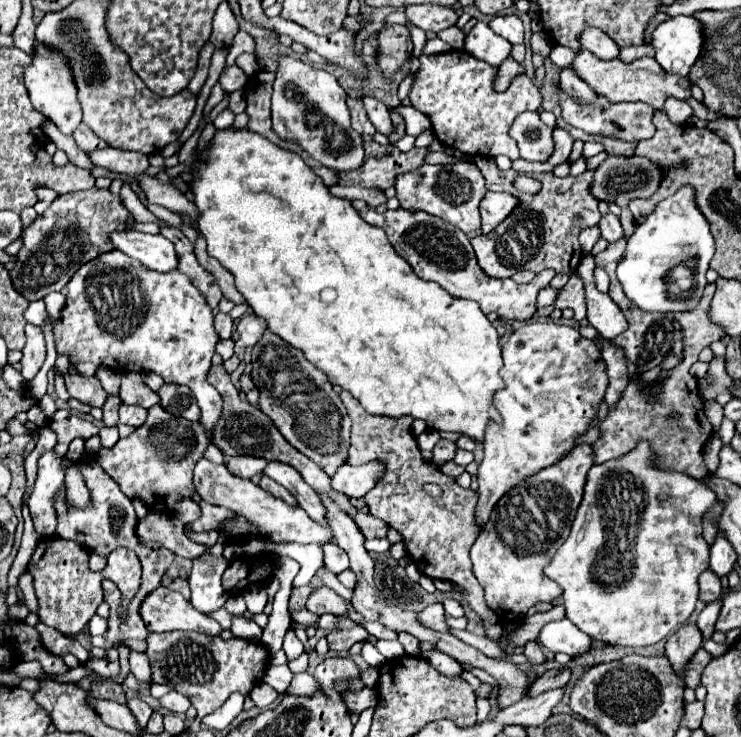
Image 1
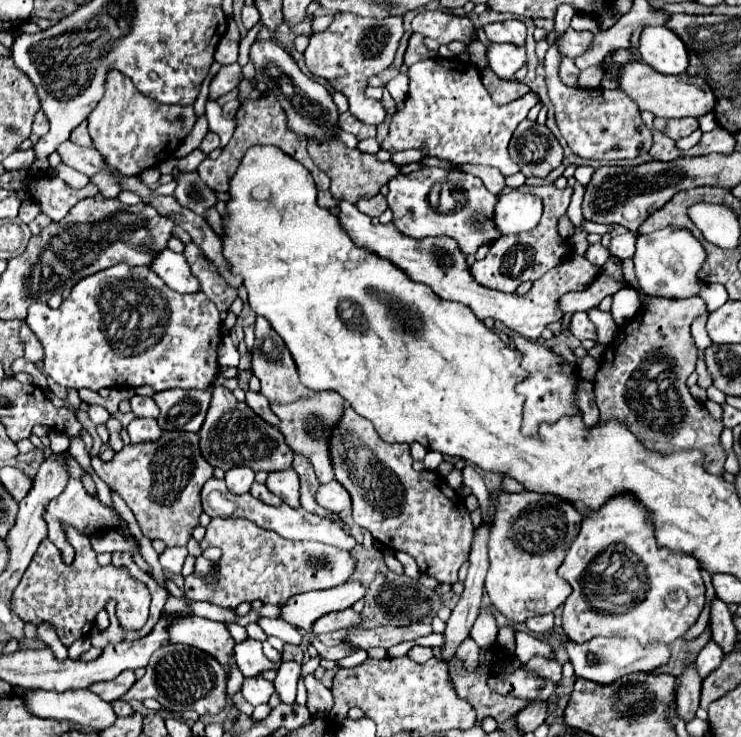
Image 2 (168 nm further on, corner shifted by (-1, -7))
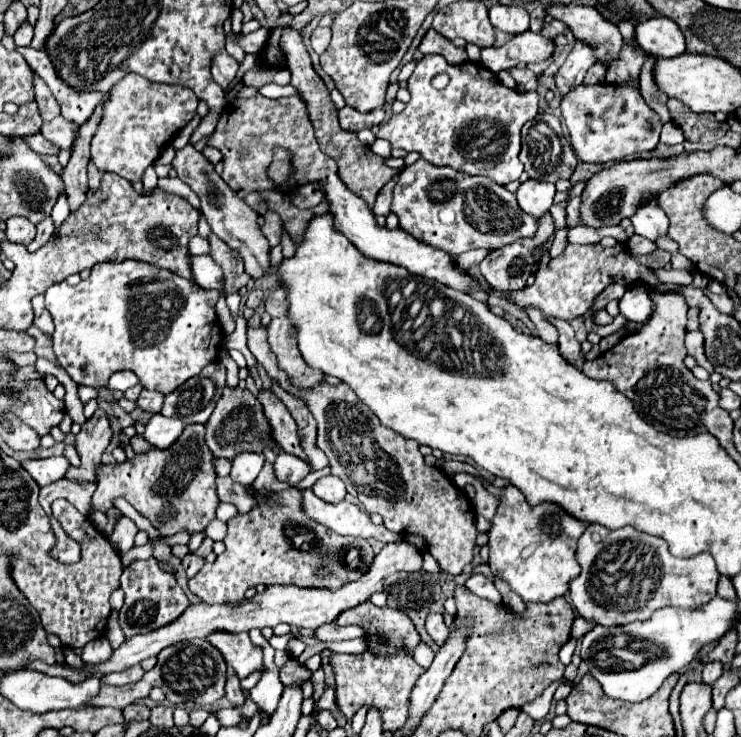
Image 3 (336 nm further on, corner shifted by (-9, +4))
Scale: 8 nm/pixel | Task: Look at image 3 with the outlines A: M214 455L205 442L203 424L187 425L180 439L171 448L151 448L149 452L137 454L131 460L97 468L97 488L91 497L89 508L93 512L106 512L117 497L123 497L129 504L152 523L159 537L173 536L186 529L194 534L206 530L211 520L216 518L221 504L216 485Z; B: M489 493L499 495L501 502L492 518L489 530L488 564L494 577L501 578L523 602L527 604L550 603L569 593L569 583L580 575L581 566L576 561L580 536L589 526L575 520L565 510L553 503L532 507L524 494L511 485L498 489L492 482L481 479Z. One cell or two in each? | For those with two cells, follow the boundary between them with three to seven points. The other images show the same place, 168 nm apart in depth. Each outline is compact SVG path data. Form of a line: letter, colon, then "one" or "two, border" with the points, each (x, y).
A: one
B: one

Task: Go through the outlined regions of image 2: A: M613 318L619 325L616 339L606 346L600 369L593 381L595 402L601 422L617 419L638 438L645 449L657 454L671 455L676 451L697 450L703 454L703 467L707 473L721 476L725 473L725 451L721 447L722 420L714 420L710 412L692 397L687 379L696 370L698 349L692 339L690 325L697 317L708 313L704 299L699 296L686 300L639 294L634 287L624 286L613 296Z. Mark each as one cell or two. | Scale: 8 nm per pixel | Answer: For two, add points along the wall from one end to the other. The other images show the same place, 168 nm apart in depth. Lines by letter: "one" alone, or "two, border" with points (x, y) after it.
A: two, border (639, 294), (640, 304), (636, 312), (619, 326)

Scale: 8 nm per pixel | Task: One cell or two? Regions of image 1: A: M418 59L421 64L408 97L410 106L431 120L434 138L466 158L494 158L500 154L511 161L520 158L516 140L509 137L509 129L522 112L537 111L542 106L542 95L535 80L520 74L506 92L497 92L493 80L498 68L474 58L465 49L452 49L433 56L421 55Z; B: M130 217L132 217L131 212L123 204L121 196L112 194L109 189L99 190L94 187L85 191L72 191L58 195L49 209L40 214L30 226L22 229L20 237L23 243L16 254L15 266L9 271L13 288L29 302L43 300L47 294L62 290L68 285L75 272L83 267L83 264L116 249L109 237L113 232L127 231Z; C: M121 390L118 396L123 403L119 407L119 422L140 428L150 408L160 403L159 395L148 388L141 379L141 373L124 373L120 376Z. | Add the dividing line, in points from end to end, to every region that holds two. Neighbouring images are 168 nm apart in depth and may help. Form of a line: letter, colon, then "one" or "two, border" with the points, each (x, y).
A: one
B: one
C: two, border (122, 403), (139, 405), (147, 411)

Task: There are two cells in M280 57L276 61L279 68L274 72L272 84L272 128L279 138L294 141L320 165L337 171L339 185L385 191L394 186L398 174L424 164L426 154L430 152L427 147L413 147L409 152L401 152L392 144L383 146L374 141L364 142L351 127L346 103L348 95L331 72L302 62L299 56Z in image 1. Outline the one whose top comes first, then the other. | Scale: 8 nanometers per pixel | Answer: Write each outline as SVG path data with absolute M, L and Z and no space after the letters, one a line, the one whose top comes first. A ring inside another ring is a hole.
M280 56L279 68L274 72L275 81L272 84L272 128L279 138L294 141L300 149L312 156L320 165L335 171L355 170L363 164L364 141L362 136L351 127L351 116L347 106L348 95L339 85L335 76L323 67L314 67L311 63L302 62L297 57Z
M374 141L364 142L363 164L355 170L337 171L338 184L343 186L363 186L364 188L383 190L394 186L398 174L404 174L424 164L427 147L413 147L409 152L401 152L392 144L381 145Z

